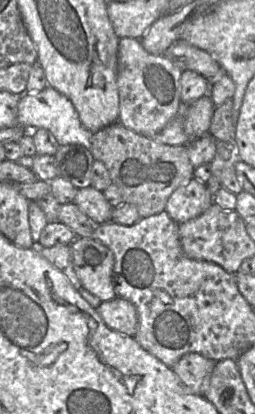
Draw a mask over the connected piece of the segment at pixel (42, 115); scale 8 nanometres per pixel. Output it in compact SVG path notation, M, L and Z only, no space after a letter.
M48 86L37 93L25 92L21 95L17 107L17 121L27 131L43 128L50 131L60 146L78 144L91 151L93 134L81 123L72 102L55 88Z

